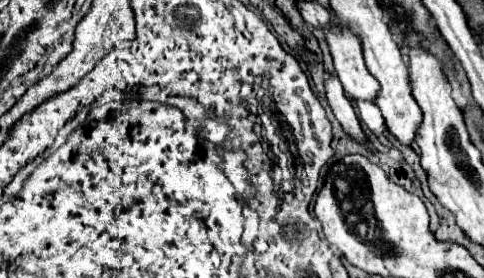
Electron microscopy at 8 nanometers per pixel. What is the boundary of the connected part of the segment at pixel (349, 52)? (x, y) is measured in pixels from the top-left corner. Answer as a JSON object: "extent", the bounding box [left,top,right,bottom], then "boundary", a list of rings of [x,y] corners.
{"extent":[325,21,379,101],"boundary":[[[337,21],[341,27],[339,33],[327,29],[325,37],[333,55],[335,71],[341,79],[341,85],[351,101],[377,101],[379,95],[379,83],[377,79],[367,71],[361,51],[361,41],[347,29],[341,21]]]}

